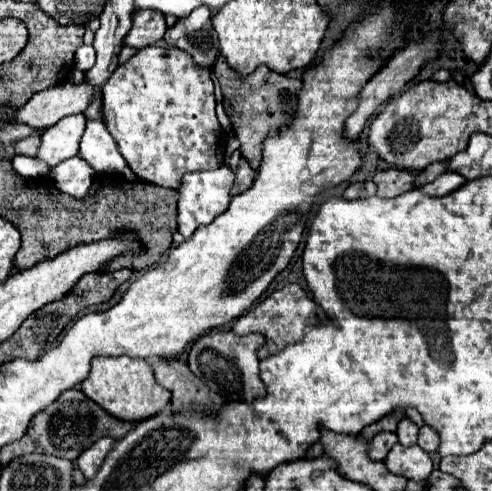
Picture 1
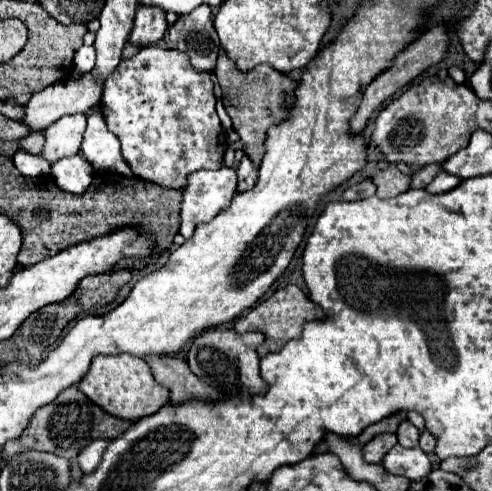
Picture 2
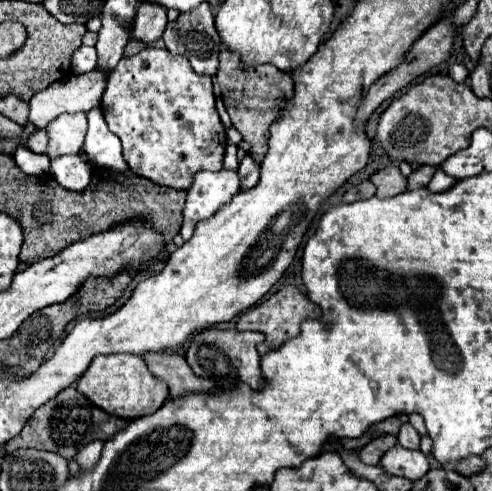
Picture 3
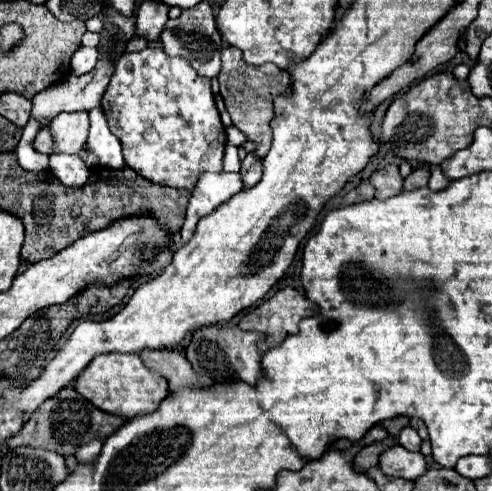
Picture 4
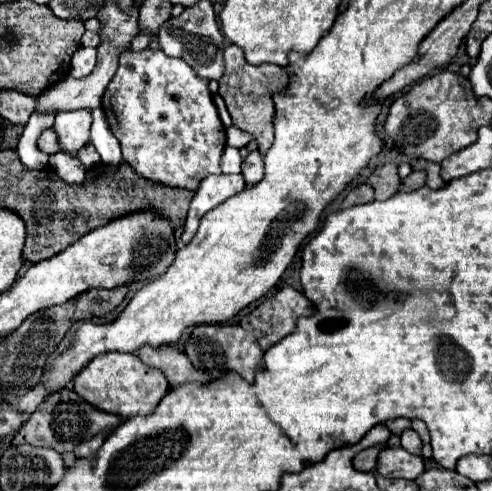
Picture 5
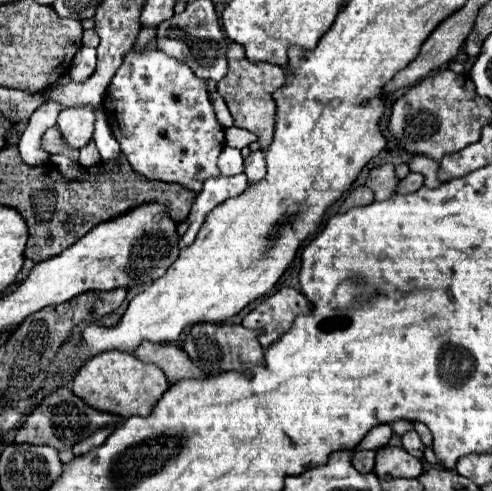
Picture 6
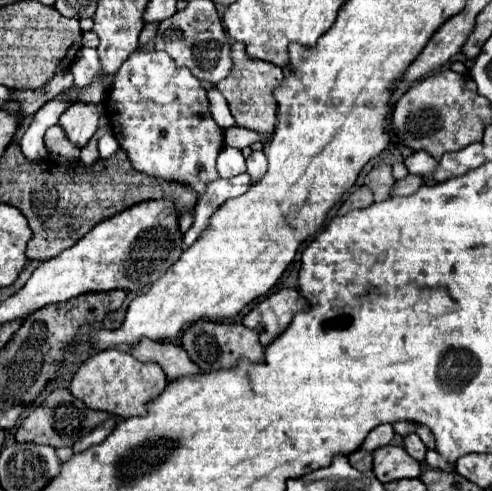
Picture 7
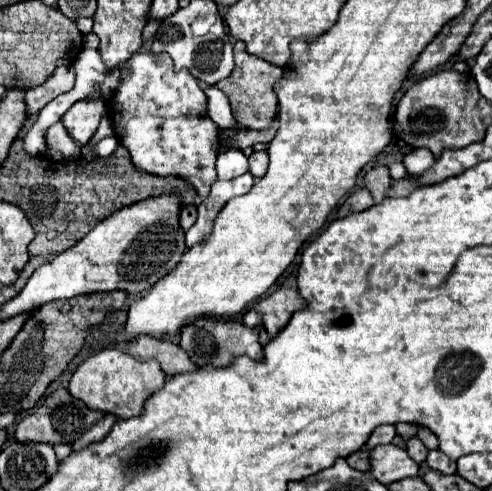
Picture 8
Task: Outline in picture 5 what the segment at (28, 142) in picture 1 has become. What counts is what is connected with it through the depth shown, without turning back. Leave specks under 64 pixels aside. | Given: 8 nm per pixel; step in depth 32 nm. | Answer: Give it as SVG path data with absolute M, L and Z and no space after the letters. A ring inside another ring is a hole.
M48 128L42 132L40 140L38 140L38 148L44 150L46 154L56 154L60 152L60 144L58 144L58 136L54 132L54 128Z

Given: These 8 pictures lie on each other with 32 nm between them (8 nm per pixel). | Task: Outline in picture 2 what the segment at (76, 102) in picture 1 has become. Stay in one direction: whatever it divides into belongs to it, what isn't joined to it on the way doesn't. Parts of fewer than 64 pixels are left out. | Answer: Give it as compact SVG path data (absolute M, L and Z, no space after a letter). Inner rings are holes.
M90 72L76 80L70 78L56 82L32 96L32 100L26 104L24 124L32 130L44 130L64 114L86 114L100 104L102 88L104 84L98 82Z

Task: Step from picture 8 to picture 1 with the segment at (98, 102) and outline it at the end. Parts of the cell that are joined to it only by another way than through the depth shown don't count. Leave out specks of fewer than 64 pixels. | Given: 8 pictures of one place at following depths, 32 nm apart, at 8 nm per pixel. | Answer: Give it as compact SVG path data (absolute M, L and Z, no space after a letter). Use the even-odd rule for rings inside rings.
M84 114L64 116L54 126L42 132L42 144L36 158L44 160L50 168L54 168L58 162L76 156L84 128L86 128Z

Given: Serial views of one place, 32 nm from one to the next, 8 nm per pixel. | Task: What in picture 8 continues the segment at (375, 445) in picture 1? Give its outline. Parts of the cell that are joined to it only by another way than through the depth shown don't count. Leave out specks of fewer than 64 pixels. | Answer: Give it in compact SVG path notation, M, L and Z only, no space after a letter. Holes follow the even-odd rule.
M358 450L356 454L350 454L350 456L346 458L346 462L348 462L354 470L360 470L360 472L368 472L368 470L370 470L368 450Z

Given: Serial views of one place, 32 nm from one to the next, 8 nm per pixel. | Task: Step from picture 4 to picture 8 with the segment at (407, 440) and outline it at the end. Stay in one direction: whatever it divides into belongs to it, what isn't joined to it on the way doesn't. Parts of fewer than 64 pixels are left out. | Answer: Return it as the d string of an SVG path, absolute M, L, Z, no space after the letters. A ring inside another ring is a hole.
M410 438L406 442L406 450L410 454L410 458L416 462L416 464L422 464L426 460L426 454L428 454L428 448L418 440L418 438Z

